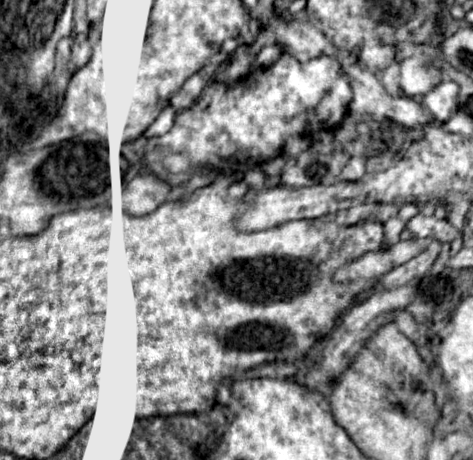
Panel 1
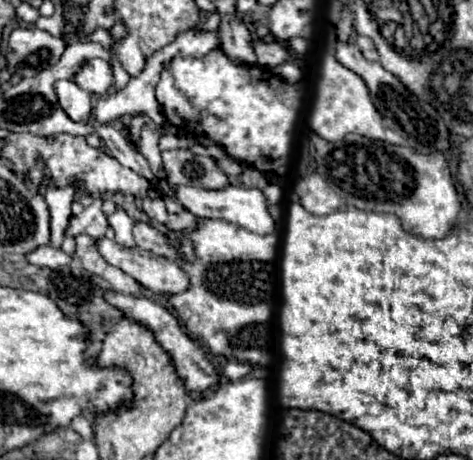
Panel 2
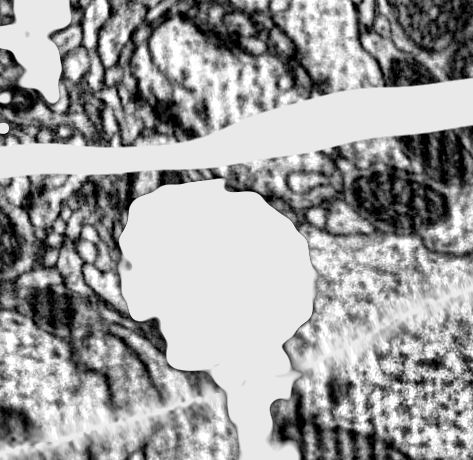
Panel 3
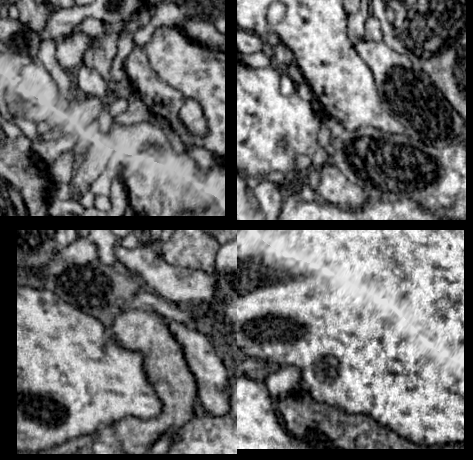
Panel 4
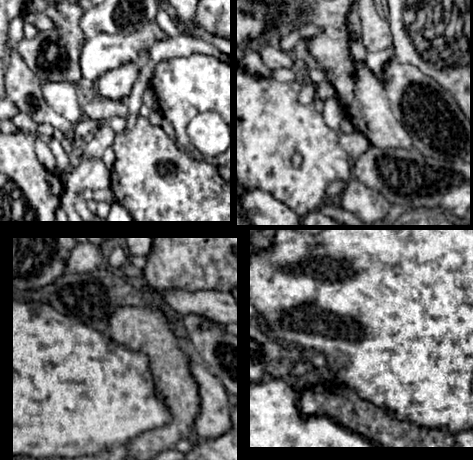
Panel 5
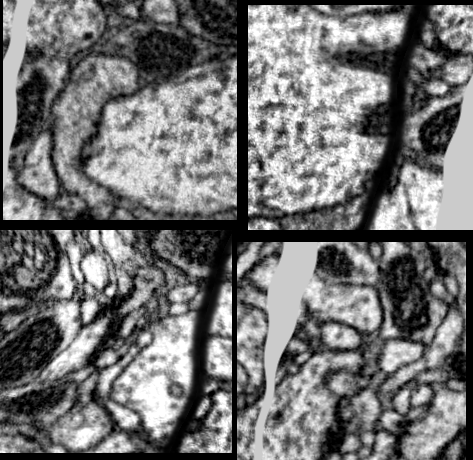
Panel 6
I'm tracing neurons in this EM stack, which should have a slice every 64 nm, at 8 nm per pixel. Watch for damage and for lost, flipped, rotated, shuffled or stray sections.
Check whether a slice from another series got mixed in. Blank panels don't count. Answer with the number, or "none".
none

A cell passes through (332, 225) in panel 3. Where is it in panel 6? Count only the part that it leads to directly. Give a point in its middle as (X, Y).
(79, 429)

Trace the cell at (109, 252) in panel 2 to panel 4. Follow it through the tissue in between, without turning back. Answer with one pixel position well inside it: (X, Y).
(180, 285)

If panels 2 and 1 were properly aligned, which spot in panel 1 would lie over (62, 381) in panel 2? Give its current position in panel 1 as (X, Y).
(457, 383)

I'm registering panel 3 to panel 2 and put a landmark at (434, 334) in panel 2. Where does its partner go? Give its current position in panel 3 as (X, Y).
(458, 344)

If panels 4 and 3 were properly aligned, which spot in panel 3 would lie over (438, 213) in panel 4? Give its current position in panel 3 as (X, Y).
(451, 246)

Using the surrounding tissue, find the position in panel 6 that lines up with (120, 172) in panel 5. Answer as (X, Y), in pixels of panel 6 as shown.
(326, 420)

